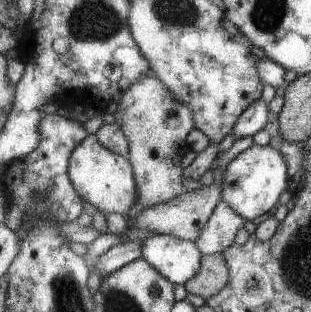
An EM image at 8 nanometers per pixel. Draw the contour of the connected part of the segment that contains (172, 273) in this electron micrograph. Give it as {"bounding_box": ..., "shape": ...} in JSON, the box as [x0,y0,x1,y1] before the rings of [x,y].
{"bounding_box":[142,234,204,284],"shape":[[[155,234],[144,240],[142,257],[145,257],[152,265],[155,265],[163,276],[173,284],[187,284],[202,269],[204,254],[198,244],[189,239],[182,239],[175,235]]]}

